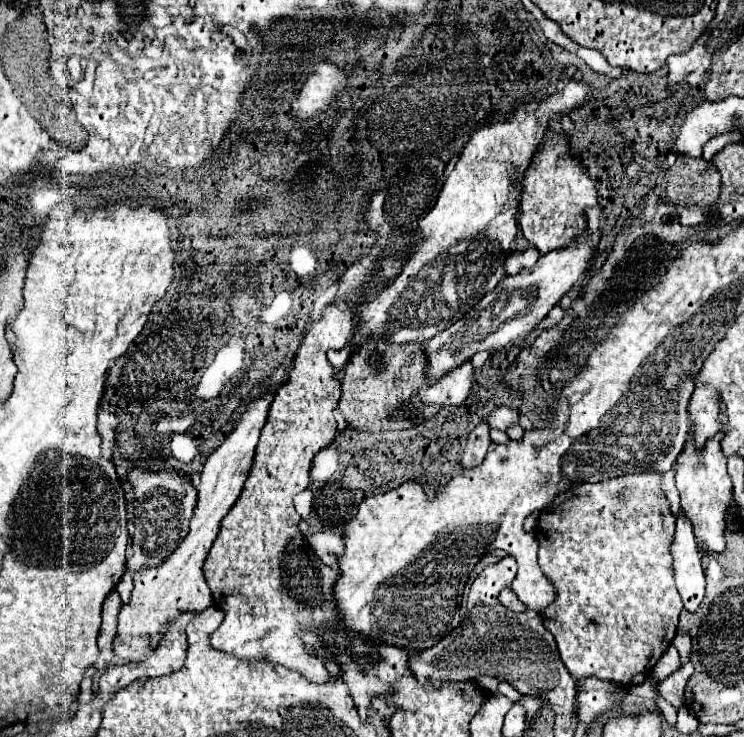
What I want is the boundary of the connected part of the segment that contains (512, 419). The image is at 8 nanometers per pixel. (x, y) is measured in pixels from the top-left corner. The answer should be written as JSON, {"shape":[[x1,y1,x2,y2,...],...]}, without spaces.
{"shape":[[500,406,487,417,486,423,490,428,498,428,498,430,504,432,508,426,518,424,518,420,520,420,519,410,508,408,508,406]]}

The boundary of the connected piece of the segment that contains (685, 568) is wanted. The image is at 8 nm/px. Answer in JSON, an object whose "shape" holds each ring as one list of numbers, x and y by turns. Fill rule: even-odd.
{"shape":[[678,514,672,542,672,570,684,608,698,608,704,598,704,572,700,552,692,534,692,524,686,514]]}

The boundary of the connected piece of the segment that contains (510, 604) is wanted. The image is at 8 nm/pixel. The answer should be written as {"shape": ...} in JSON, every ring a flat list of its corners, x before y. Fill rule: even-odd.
{"shape":[[504,588,504,590,500,592,500,602,502,602,506,608,510,608,512,612,524,612,524,610,526,610,526,606,518,600,518,596,516,596,510,588]]}

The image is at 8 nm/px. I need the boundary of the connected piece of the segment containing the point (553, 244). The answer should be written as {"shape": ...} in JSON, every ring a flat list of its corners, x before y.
{"shape":[[548,132,548,142,534,158,534,164,522,178,522,202,518,222,526,240,538,248,540,254,562,250,570,246,574,238,586,232,586,210,598,204,598,194,592,180,582,172,578,160,568,152,568,144,562,136]]}

